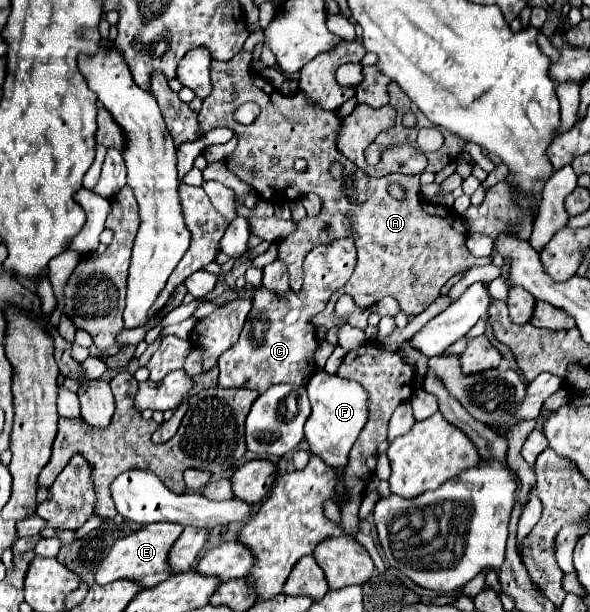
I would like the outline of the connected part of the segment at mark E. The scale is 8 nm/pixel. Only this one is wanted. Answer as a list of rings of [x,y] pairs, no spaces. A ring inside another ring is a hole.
[[[151,523],[147,527],[141,527],[135,533],[127,535],[125,539],[117,539],[115,545],[111,547],[109,555],[97,567],[95,583],[105,585],[105,583],[119,581],[119,579],[127,579],[127,581],[139,583],[143,589],[163,583],[165,579],[171,577],[167,553],[171,549],[171,545],[177,541],[177,537],[181,535],[181,531],[183,531],[183,527],[177,523]]]

